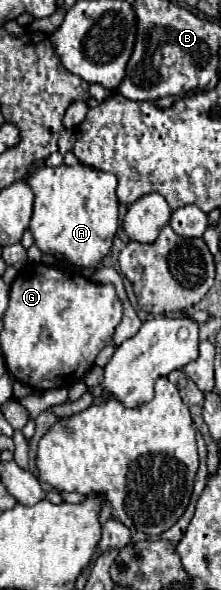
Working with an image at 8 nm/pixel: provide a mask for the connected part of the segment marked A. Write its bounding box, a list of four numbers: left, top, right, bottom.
[28,163,118,269]

